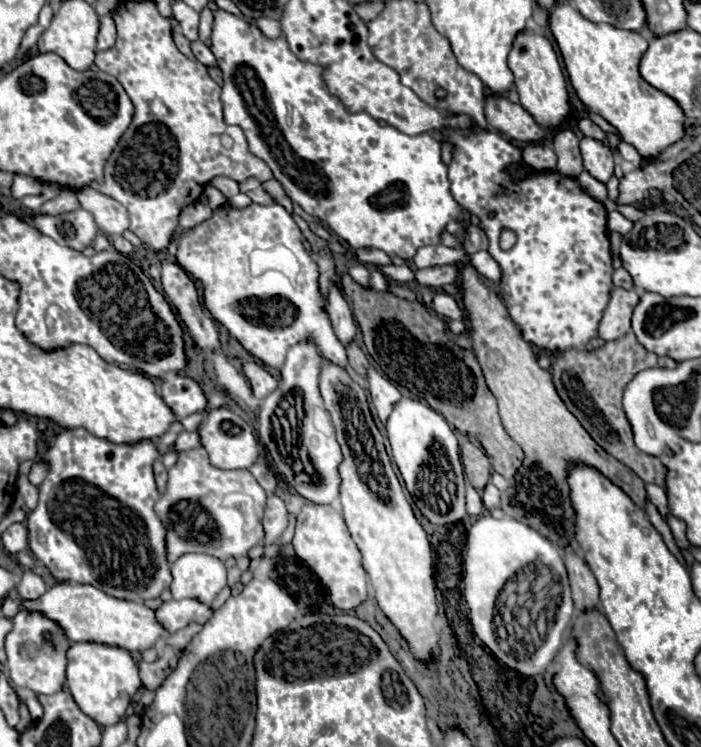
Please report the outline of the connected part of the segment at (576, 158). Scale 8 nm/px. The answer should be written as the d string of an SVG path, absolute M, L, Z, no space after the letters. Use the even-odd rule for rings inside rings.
M559 130L553 138L553 150L557 154L555 172L567 178L577 178L583 172L579 138L571 130Z

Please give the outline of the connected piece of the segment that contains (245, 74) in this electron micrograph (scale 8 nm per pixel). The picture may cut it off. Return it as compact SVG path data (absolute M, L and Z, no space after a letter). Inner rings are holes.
M217 10L215 12L215 22L213 22L213 32L211 32L211 40L213 40L213 46L211 46L211 52L215 54L217 58L217 66L221 68L223 72L223 94L221 94L221 102L223 102L223 108L225 108L225 122L227 124L239 124L247 142L249 142L249 152L255 154L257 158L261 158L273 172L275 180L283 186L285 194L297 202L307 214L311 214L313 218L319 218L321 222L327 224L329 230L333 230L339 238L343 238L345 242L349 242L349 246L353 250L359 250L359 248L377 248L377 250L383 250L387 252L389 256L399 256L403 260L411 260L419 248L423 246L435 246L435 244L441 244L441 234L445 232L447 224L455 218L461 216L461 204L457 204L457 200L453 200L451 192L449 192L449 180L447 178L447 164L441 160L441 144L437 140L431 138L431 134L423 132L423 134L417 134L417 136L409 136L409 134L403 134L399 132L397 128L393 126L379 126L377 120L373 120L369 114L353 114L349 112L341 100L337 100L337 96L333 96L327 88L325 88L325 78L321 76L321 68L317 68L317 64L309 64L309 62L303 62L303 60L297 60L297 56L293 56L285 36L279 36L279 38L267 38L255 24L249 24L229 12L223 12L223 10Z

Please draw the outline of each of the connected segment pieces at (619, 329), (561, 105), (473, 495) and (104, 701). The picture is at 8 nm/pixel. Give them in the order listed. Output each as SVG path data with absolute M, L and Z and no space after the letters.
M613 288L609 304L599 322L599 336L603 340L617 340L631 330L631 312L639 302L637 290Z
M531 32L519 34L509 54L509 68L515 74L515 88L519 92L521 106L537 120L539 126L543 126L545 130L555 130L557 126L567 122L571 112L569 94L565 88L565 78L559 60L547 38L533 36Z
M467 486L467 512L469 512L469 516L481 516L485 512L479 492L471 486Z
M77 642L71 644L67 658L67 688L73 694L79 708L103 728L117 724L125 716L131 698L143 688L139 668L133 656L123 648L93 642Z

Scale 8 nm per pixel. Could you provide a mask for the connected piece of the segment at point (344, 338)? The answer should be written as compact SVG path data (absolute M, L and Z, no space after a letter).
M337 286L331 288L327 304L329 304L329 318L331 318L337 338L341 340L341 344L345 344L345 348L351 346L357 340L357 324L353 320L347 300L343 298L343 294L339 292Z

